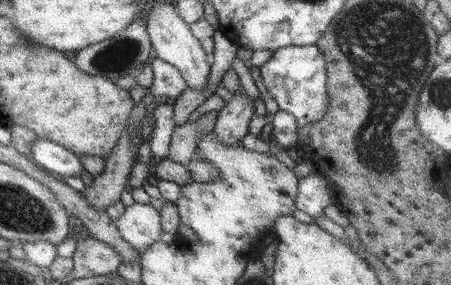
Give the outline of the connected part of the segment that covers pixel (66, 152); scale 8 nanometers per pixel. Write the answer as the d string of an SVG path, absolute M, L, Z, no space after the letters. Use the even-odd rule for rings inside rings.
M38 138L32 144L29 157L49 172L60 176L78 176L84 172L82 161L75 152L51 140Z

